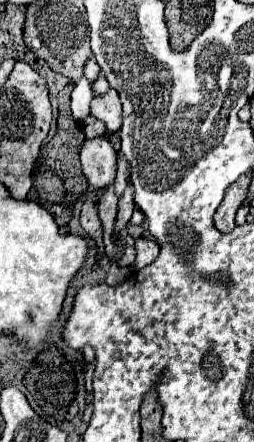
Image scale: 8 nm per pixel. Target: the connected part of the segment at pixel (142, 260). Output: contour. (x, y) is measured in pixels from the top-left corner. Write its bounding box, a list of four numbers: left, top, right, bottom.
[130,237,160,271]

